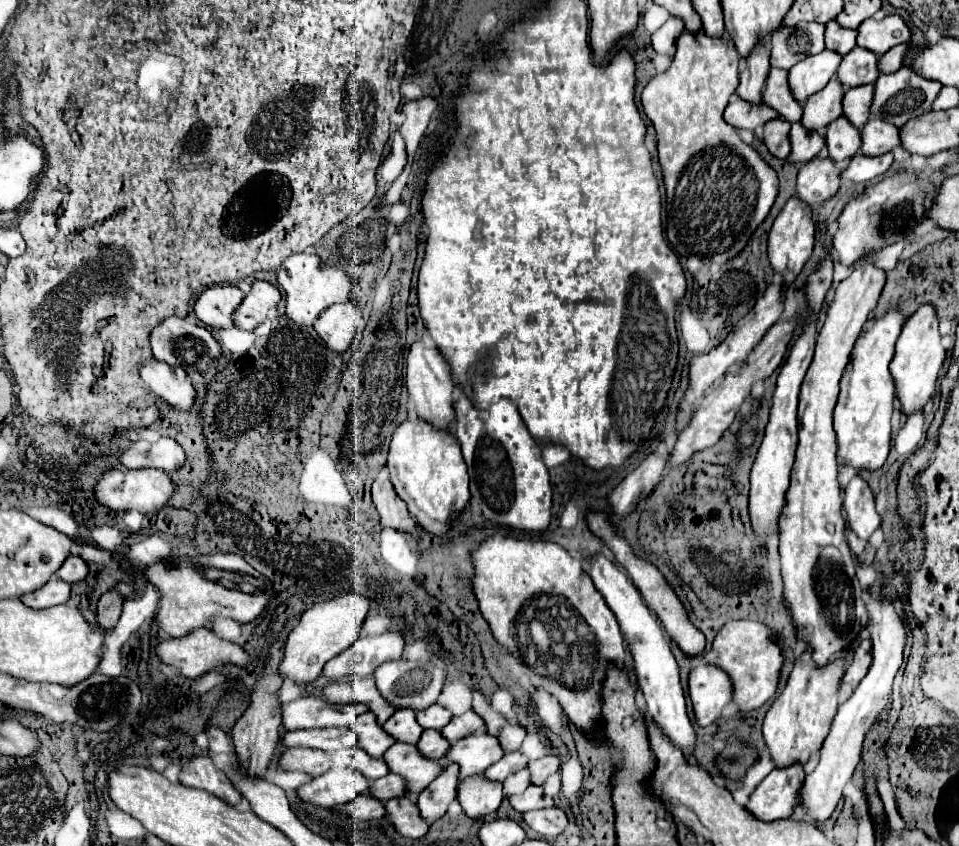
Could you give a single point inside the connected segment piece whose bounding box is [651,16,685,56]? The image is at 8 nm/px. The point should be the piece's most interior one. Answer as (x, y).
(664, 39)

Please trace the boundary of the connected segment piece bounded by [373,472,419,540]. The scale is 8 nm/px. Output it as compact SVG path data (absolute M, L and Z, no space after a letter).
M381 472L381 476L373 482L373 504L379 512L381 528L401 530L401 532L407 532L409 536L413 536L415 540L419 538L417 526L411 520L405 502L399 500L399 496L395 494L391 480L387 478L387 472Z

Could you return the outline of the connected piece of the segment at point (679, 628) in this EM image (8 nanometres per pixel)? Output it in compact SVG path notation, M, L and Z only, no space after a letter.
M589 514L589 516L587 516L587 522L589 522L589 528L613 550L613 554L615 554L615 558L621 562L621 566L627 568L631 580L635 582L635 586L637 586L639 592L643 594L647 606L649 606L651 610L655 610L655 614L657 614L659 620L663 622L663 628L665 628L667 634L677 642L677 646L679 646L683 652L687 652L689 656L695 656L695 654L703 652L703 648L705 648L705 636L687 620L685 608L683 608L681 602L677 600L675 592L673 592L671 588L667 588L667 582L665 582L665 578L661 576L661 572L659 572L655 566L651 566L649 562L645 562L645 560L641 560L641 558L637 558L637 556L633 554L633 550L629 548L629 544L627 544L627 542L615 532L615 528L609 524L609 520L607 520L605 514Z

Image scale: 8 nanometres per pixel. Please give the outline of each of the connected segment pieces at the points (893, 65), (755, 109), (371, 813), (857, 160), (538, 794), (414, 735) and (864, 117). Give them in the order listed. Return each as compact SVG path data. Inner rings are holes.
M905 42L905 44L897 44L895 48L891 48L887 54L883 54L879 58L879 70L883 74L891 74L895 70L899 70L903 66L903 58L907 56L907 52L911 50L911 44Z
M735 100L725 108L725 122L735 126L735 128L743 128L743 130L755 130L759 126L763 126L765 122L777 118L779 114L775 110L771 110L765 104L747 104L745 100Z
M363 792L353 802L333 808L333 812L337 816L349 816L353 820L379 820L379 818L383 818L385 808L383 808L381 800L375 800L373 796Z
M855 154L851 158L851 164L843 170L843 178L851 180L851 182L869 182L881 174L885 174L889 170L893 162L893 154L881 154L881 156L863 156L863 154Z
M529 786L523 794L511 796L509 802L517 812L529 812L529 810L539 810L539 808L553 806L553 800L545 798L543 790L539 786Z
M409 708L397 710L385 724L383 730L395 738L397 742L405 742L405 744L417 744L423 728L419 728L417 720L415 720L415 712L411 712Z
M863 84L863 86L849 88L847 94L843 96L843 114L859 130L869 120L871 100L873 100L873 84Z

